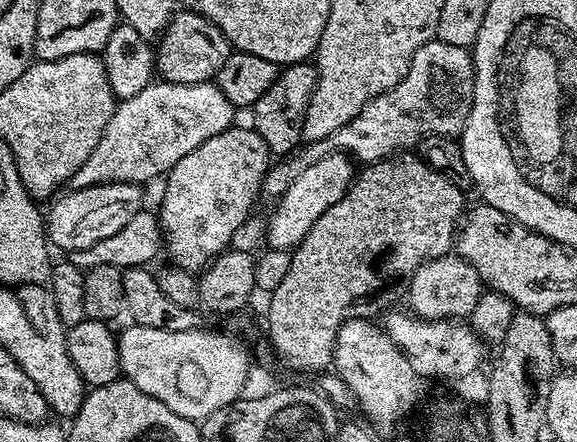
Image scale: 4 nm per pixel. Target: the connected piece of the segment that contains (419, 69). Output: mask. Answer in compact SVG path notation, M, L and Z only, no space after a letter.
M437 38L429 41L417 54L413 54L413 62L401 78L397 86L393 86L388 92L383 92L377 98L368 100L367 105L357 113L351 121L341 130L337 130L327 140L318 140L315 144L307 144L300 147L294 154L272 163L267 170L267 177L263 179L262 195L278 198L289 190L289 182L305 170L305 166L313 166L317 158L327 155L334 150L336 152L346 152L352 161L366 166L376 164L386 156L393 156L401 152L414 149L426 136L449 136L454 137L462 133L463 127L467 124L467 119L471 113L471 95L475 89L475 62L472 53L461 46L449 46Z

